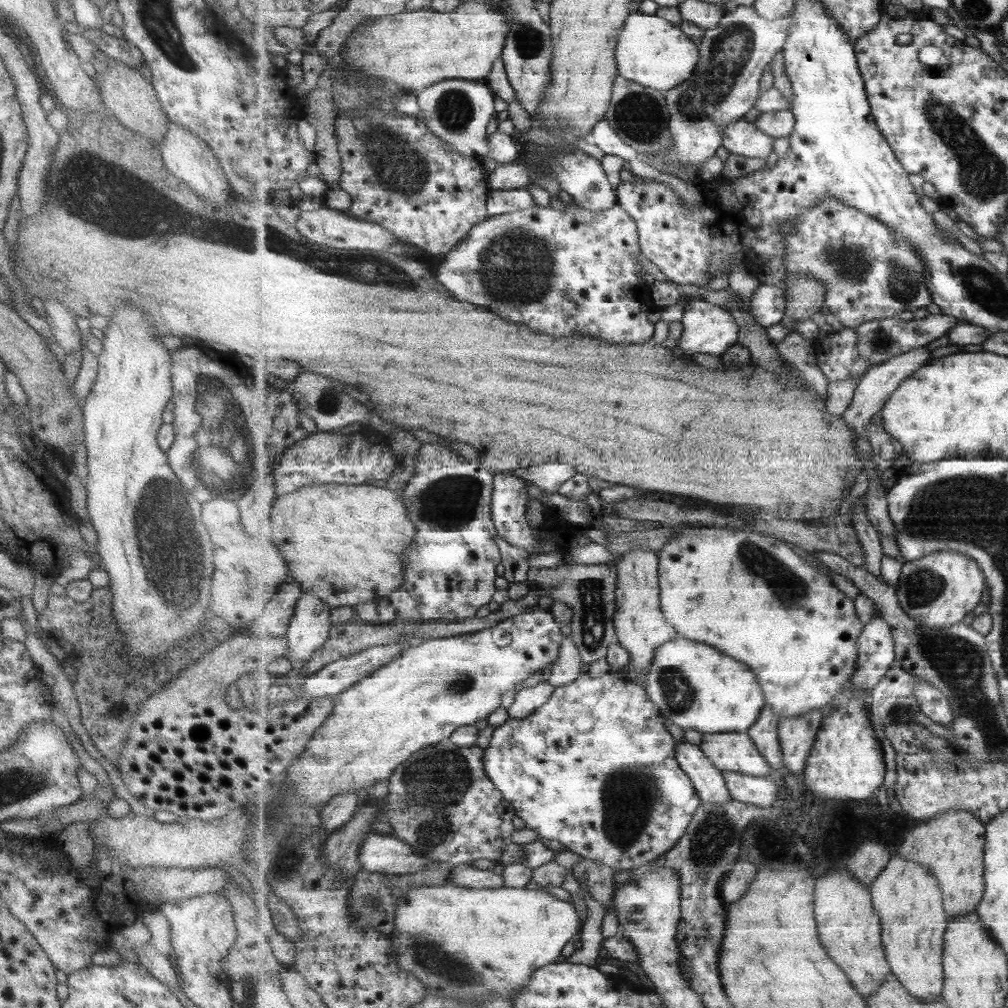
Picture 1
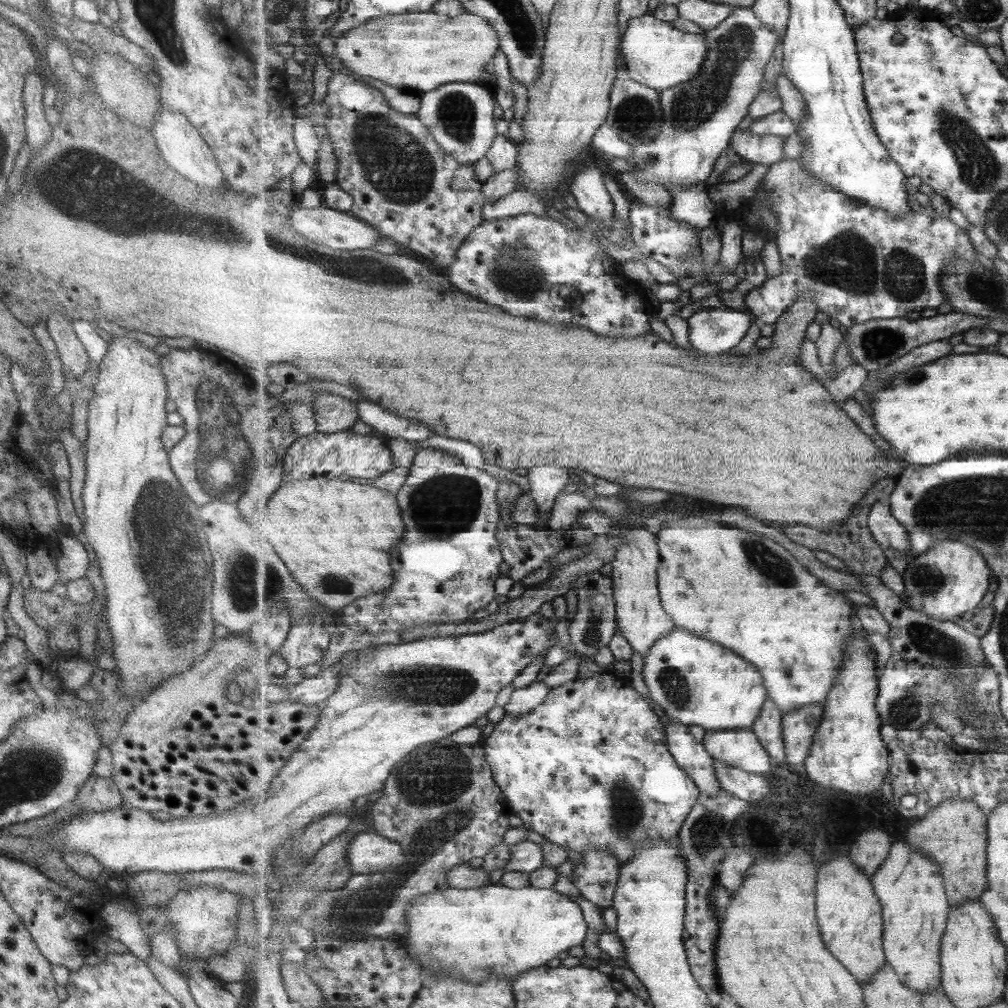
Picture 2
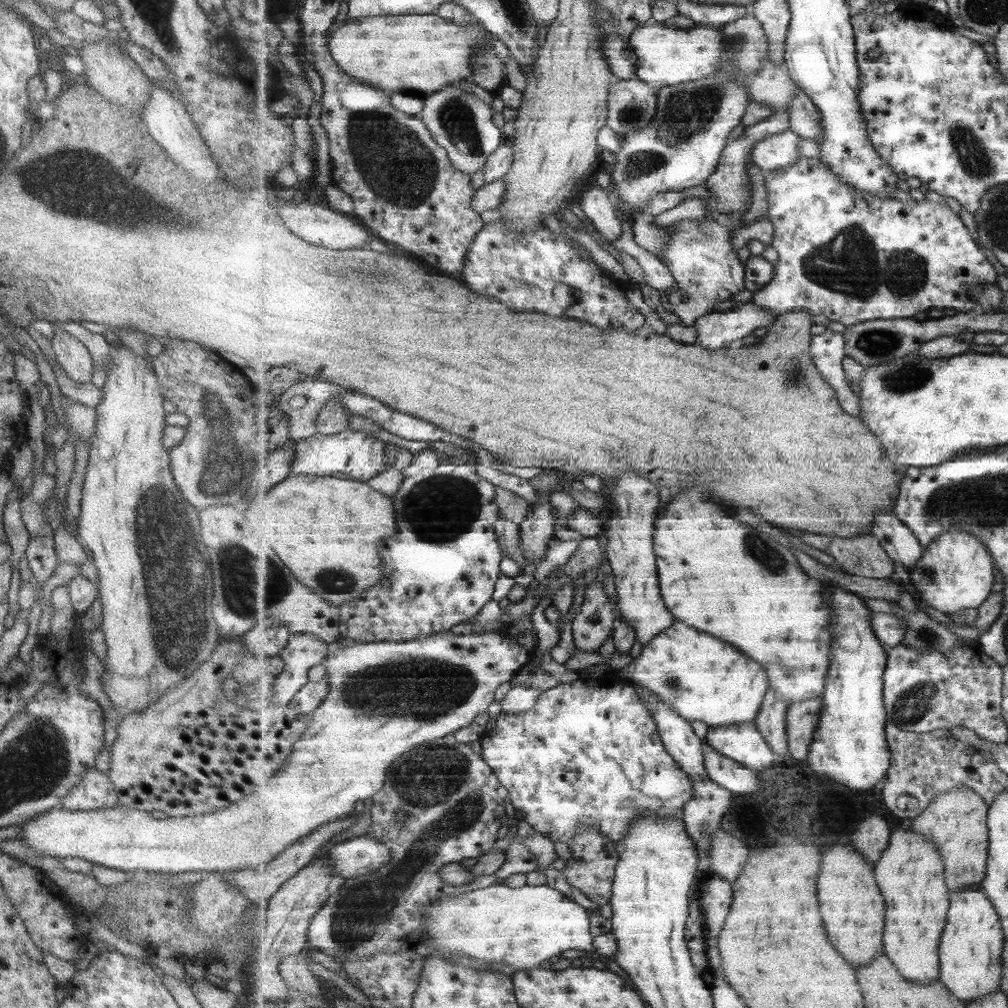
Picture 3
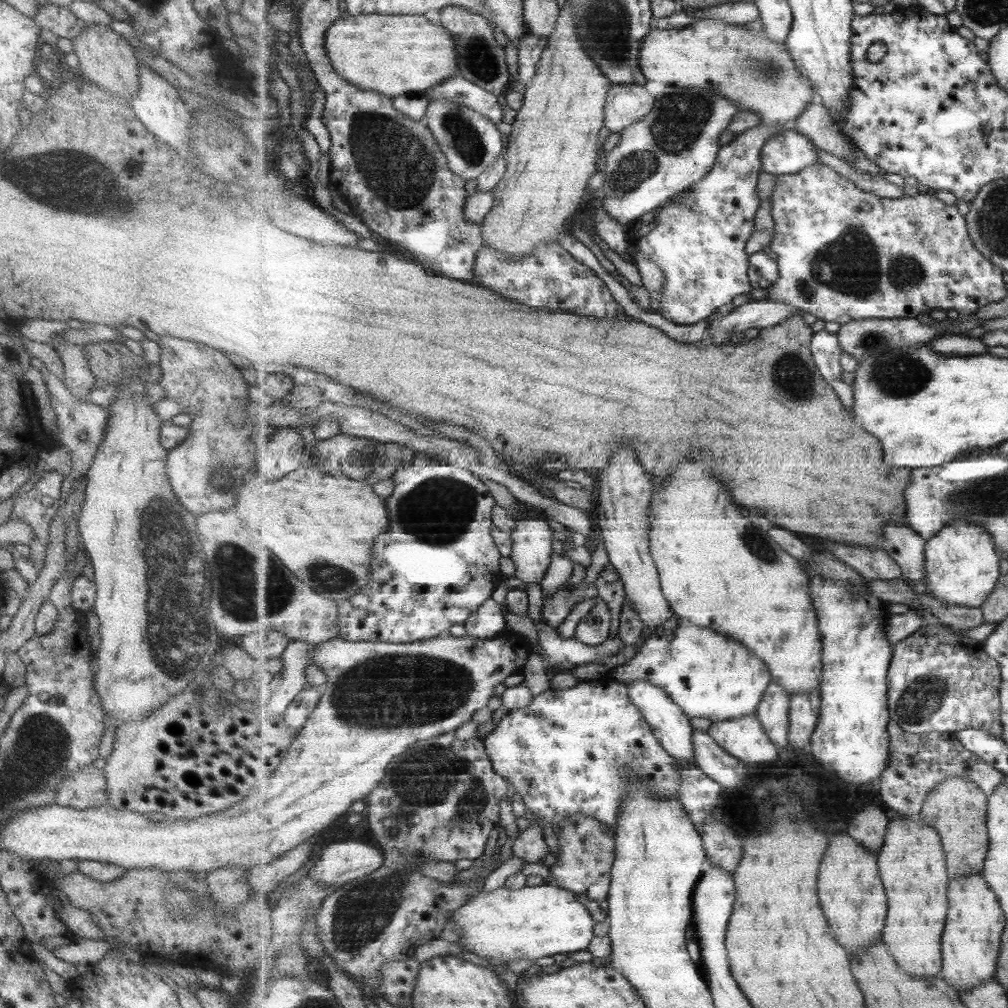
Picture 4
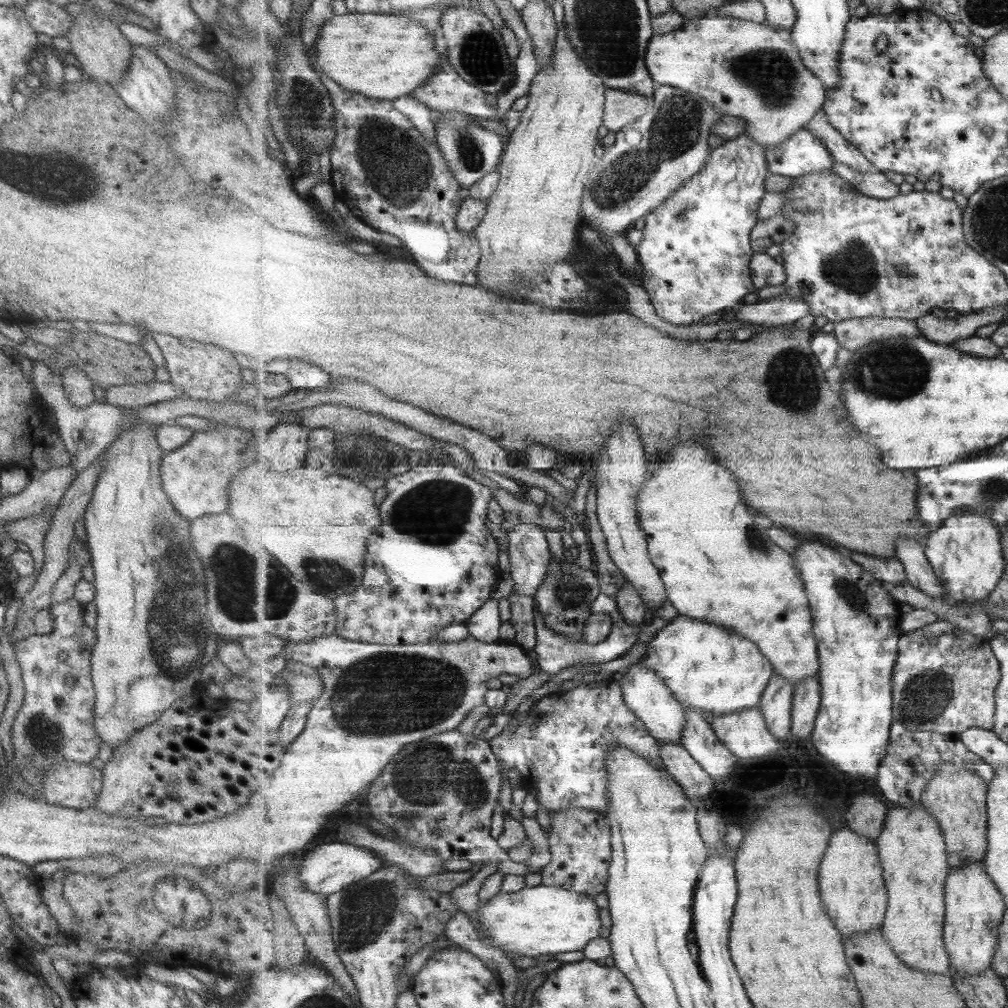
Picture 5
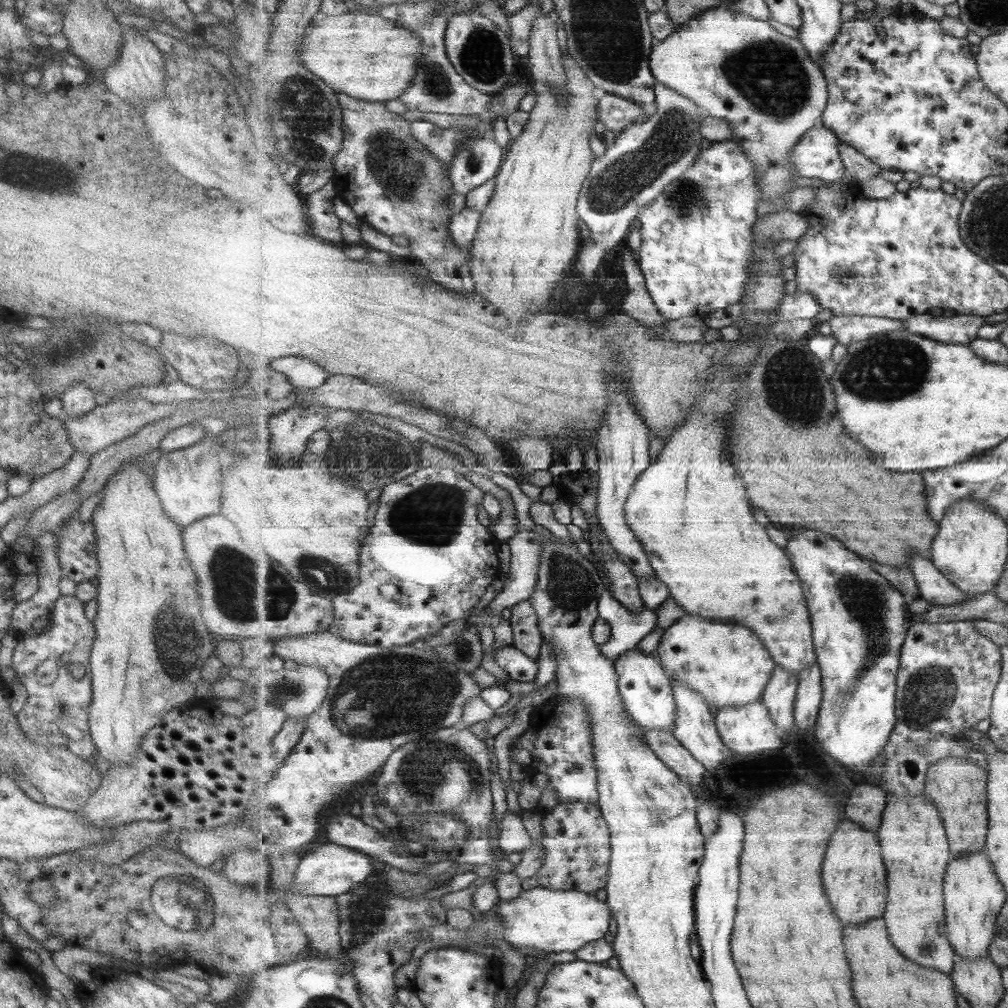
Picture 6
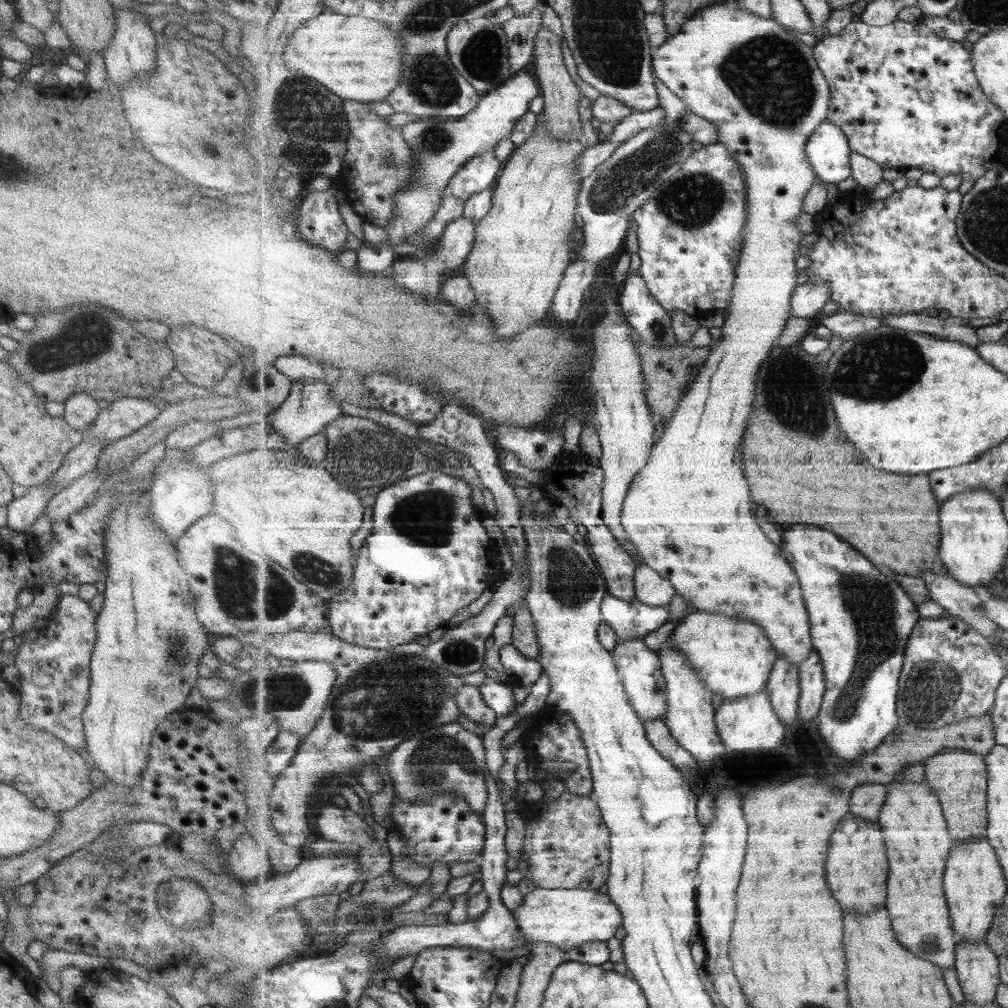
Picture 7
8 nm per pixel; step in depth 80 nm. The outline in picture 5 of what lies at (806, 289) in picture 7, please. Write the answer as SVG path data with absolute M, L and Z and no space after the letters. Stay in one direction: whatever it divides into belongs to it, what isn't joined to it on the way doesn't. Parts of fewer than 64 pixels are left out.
M781 295L766 300L747 300L739 306L735 318L741 322L770 328L792 325L799 318L809 316L809 314L809 305L804 300Z

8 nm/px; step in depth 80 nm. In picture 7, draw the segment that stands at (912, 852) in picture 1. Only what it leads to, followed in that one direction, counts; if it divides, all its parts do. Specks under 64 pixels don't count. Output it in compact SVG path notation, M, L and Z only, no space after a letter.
M945 749L945 751L926 760L926 782L939 797L955 846L976 840L988 831L988 764L984 758L985 755L971 753L963 749Z

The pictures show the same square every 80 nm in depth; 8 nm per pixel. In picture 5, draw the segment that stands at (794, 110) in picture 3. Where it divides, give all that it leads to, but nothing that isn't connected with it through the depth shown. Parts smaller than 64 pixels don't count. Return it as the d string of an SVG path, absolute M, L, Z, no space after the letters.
M824 106L821 107L811 118L811 122L807 124L806 130L811 131L813 135L821 139L829 154L843 162L847 166L858 170L859 172L867 172L875 170L872 162L862 153L858 146L851 144L843 134L827 120L827 113Z

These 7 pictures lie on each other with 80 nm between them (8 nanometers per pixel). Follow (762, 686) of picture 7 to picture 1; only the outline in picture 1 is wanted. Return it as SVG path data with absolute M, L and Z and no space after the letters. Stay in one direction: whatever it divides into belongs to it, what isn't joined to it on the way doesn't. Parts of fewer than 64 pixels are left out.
M678 636L675 640L664 644L657 651L652 671L645 678L645 689L651 700L657 704L661 714L677 724L683 731L698 730L703 735L725 732L748 732L760 719L766 707L764 688L757 679L756 672L748 664L735 660L722 650Z

